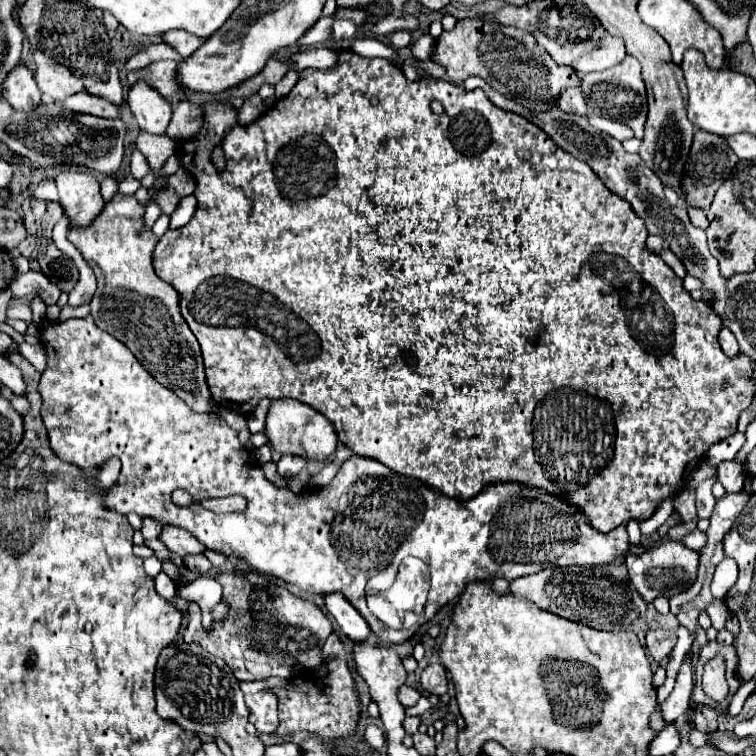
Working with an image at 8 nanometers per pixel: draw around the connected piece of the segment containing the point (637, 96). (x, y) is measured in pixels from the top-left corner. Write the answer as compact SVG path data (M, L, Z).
M625 56L625 60L609 70L591 72L583 76L581 90L589 110L601 118L609 118L621 124L627 124L637 138L643 138L643 124L647 118L647 94L645 84L641 80L641 66L635 58Z

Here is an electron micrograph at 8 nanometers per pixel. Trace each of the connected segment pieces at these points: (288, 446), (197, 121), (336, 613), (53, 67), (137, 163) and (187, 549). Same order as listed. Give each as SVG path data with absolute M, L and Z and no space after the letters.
M287 398L271 402L269 412L267 412L265 432L267 432L269 444L275 452L299 456L305 460L327 460L335 454L337 444L339 444L333 424L321 412L317 412L315 408L311 408L303 402L287 400Z
M186 99L173 110L167 136L172 139L189 139L199 132L202 126L202 105L193 105Z
M340 592L328 594L324 597L324 602L326 609L334 617L341 632L347 638L351 638L357 644L369 640L369 634L371 634L369 624L343 594Z
M35 50L33 62L35 62L35 82L39 90L51 96L53 100L63 102L65 98L83 90L83 82L77 76L73 76L65 66L45 56L43 52Z
M135 148L133 154L131 154L131 176L133 176L135 180L141 180L147 172L149 172L147 158L139 152L139 148Z
M163 526L163 532L161 532L159 540L169 548L169 552L179 554L181 558L189 556L189 554L195 554L195 552L199 552L199 554L205 552L205 546L193 534L189 534L183 528Z

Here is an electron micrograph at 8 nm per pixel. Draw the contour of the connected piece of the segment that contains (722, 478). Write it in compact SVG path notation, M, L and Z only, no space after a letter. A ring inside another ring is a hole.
M723 460L721 464L717 464L717 478L727 492L739 492L745 484L743 468L735 460Z

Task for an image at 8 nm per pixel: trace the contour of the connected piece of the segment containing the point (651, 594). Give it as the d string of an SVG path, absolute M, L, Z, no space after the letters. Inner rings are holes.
M663 542L661 546L641 554L641 556L629 554L625 558L631 582L637 588L637 592L643 596L645 602L653 602L657 596L671 598L671 596L687 590L695 582L697 562L699 562L699 552L689 550L689 548L675 544L675 542Z

